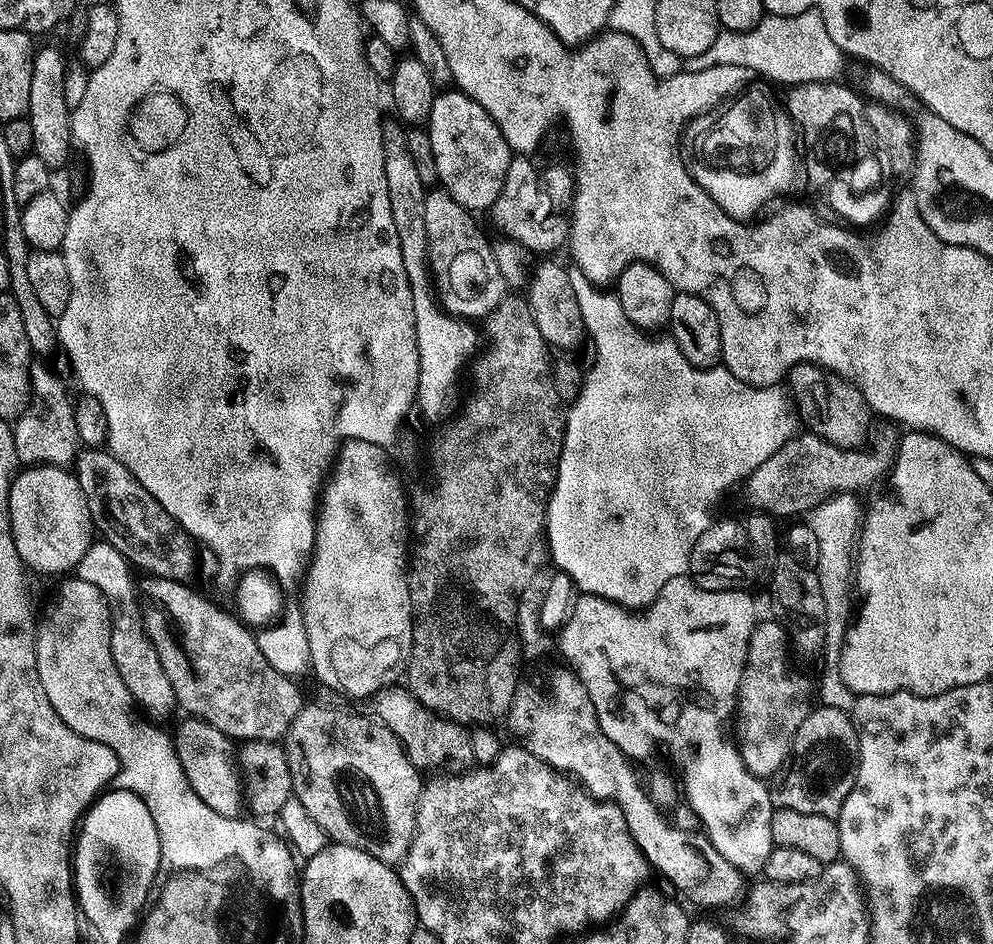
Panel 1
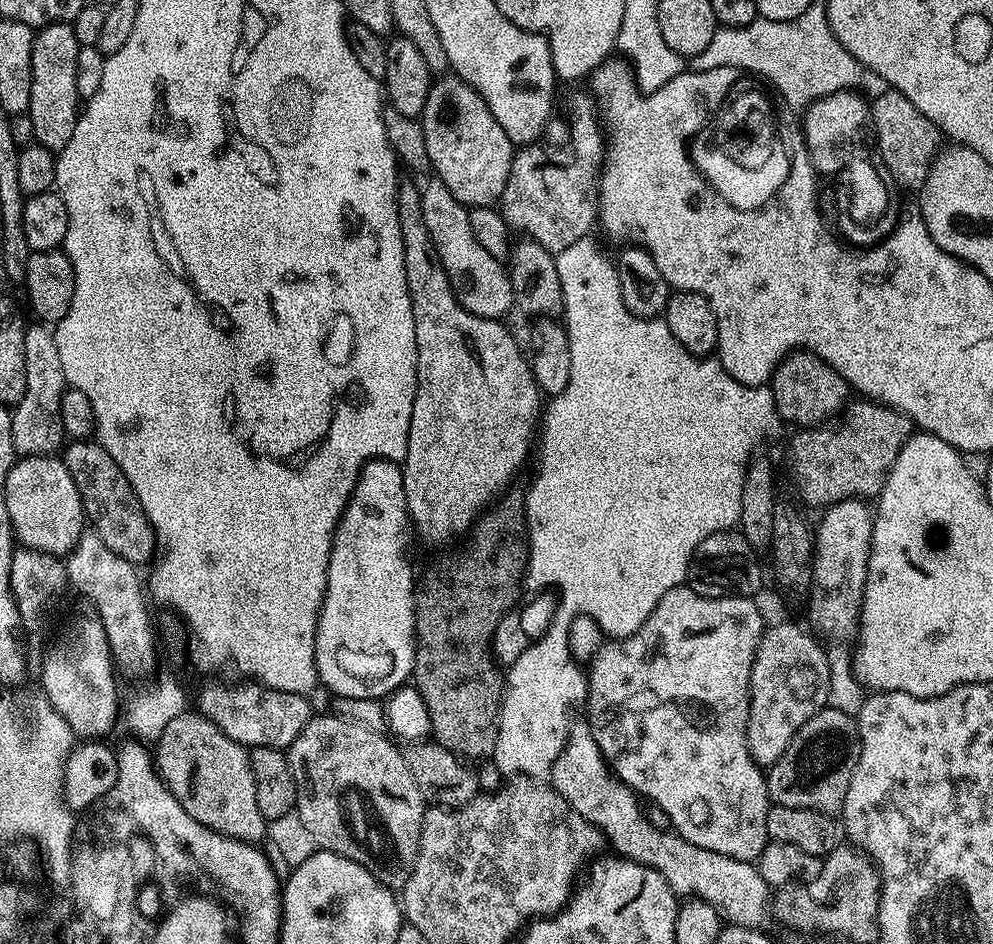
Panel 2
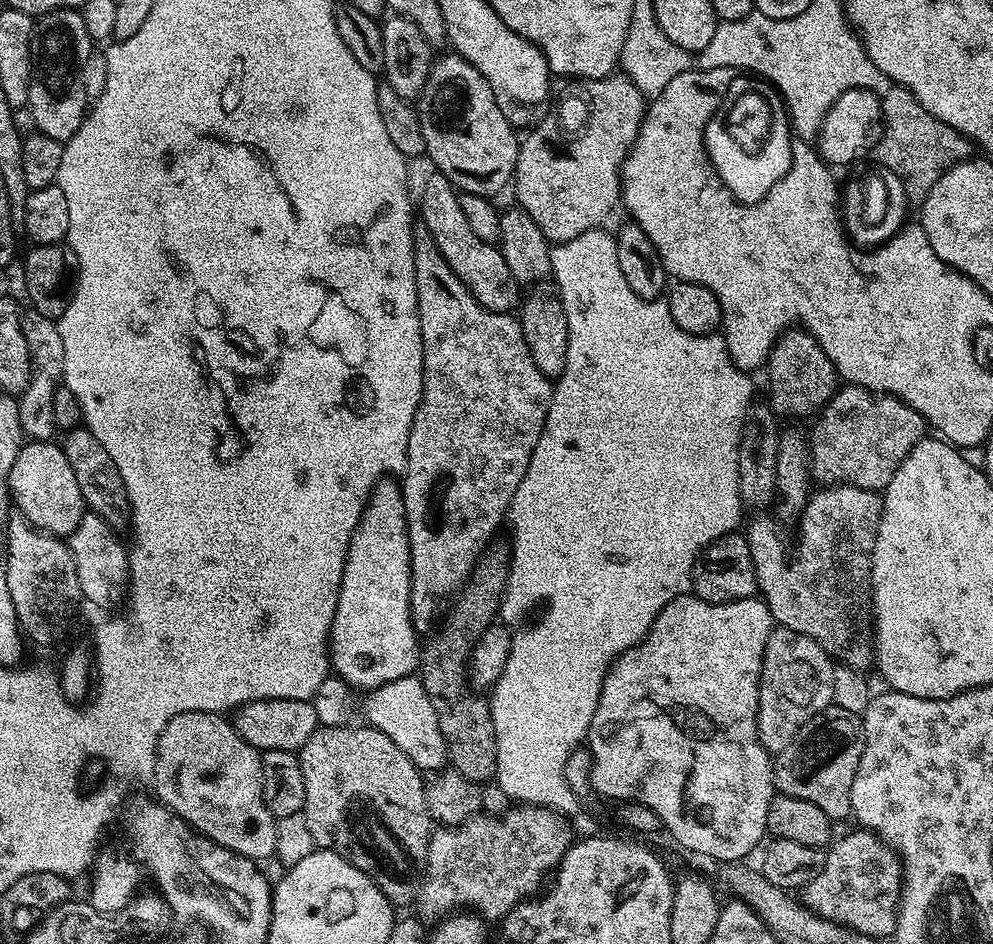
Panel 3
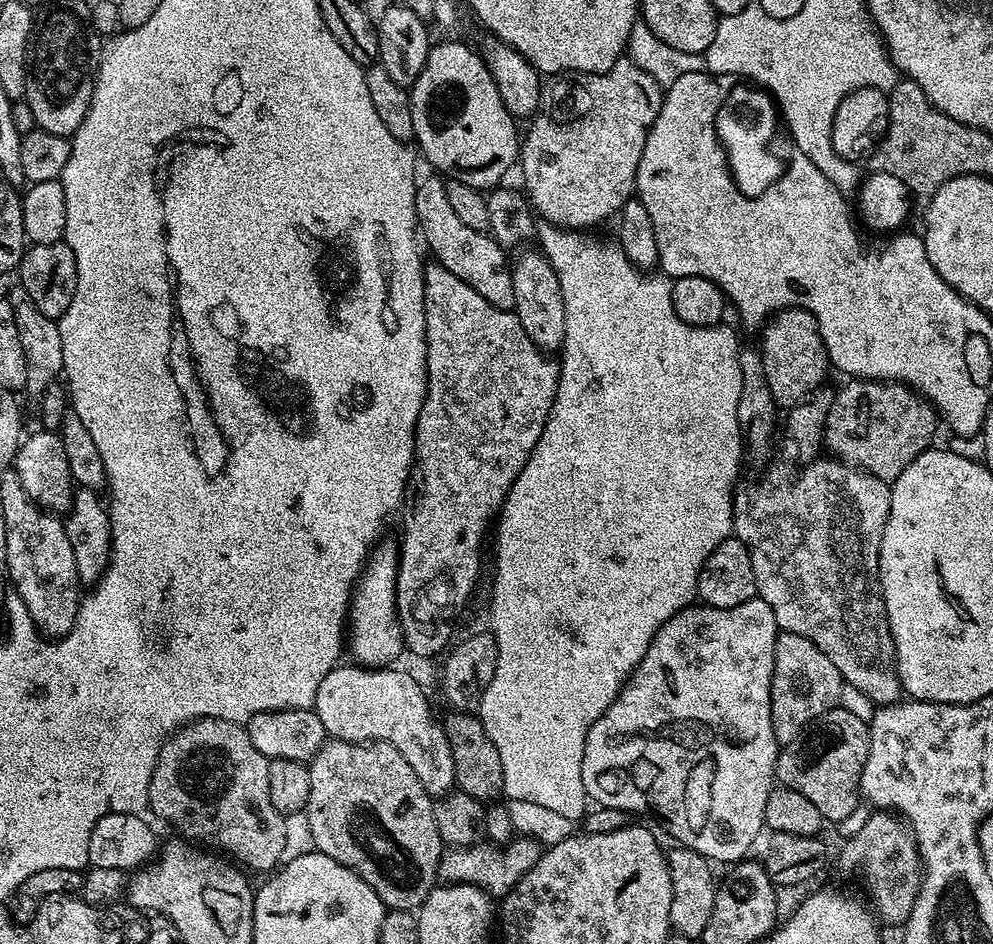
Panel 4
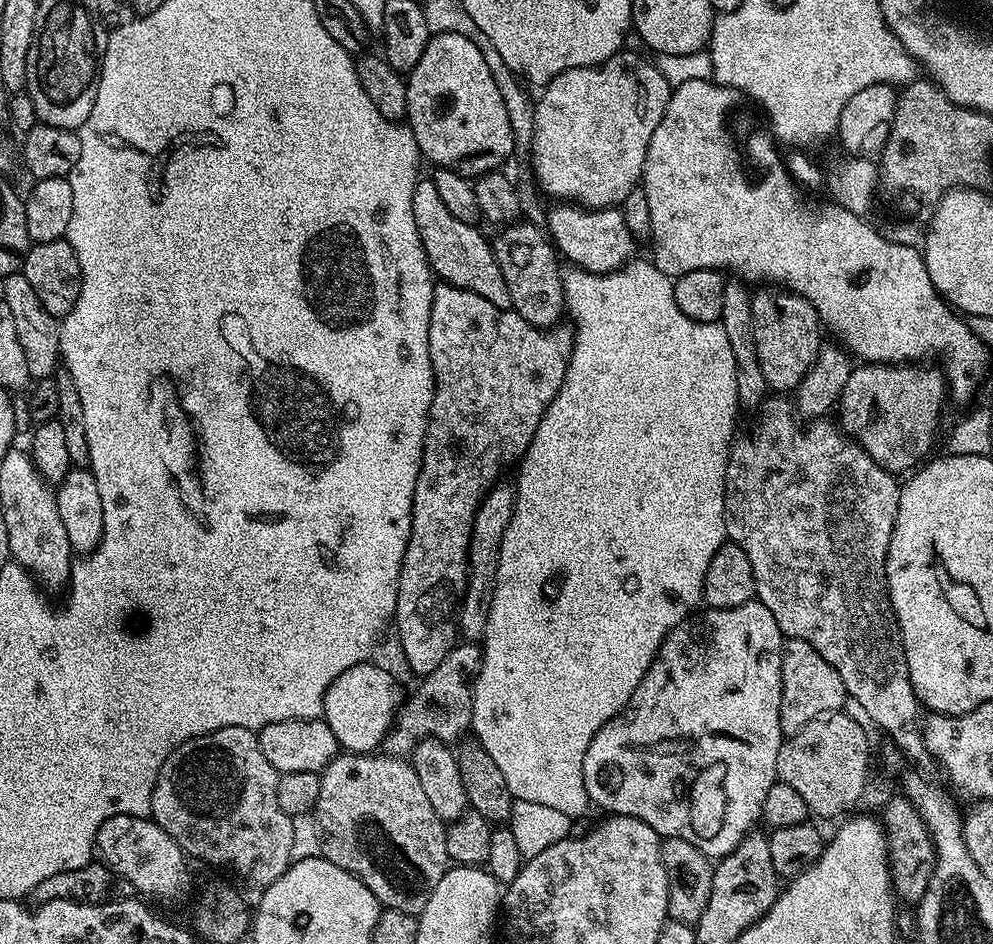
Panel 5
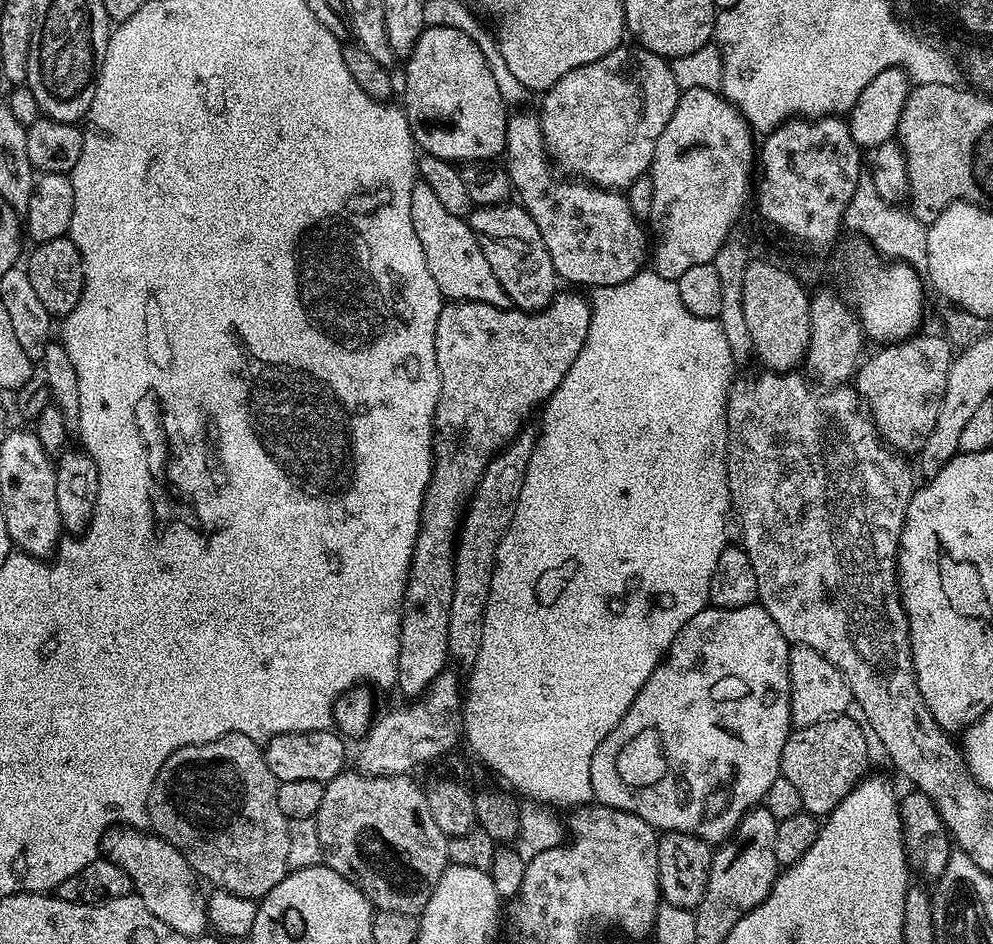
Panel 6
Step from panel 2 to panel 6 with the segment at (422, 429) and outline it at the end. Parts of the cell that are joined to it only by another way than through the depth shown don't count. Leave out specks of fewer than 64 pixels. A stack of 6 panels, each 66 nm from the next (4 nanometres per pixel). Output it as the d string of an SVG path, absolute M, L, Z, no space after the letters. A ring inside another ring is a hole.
M576 290L568 291L572 292L561 291L553 298L552 304L540 312L522 312L509 310L508 308L499 308L498 306L490 306L482 302L453 300L445 303L443 310L438 314L438 326L434 334L434 350L436 351L438 374L440 375L440 393L438 394L438 406L434 414L434 426L432 427L432 476L428 479L428 493L424 495L424 505L422 506L422 514L420 515L420 533L414 546L414 554L412 555L410 570L408 571L408 585L404 591L404 617L400 623L400 649L398 650L398 666L396 667L395 687L397 689L400 688L402 695L408 696L404 698L419 698L423 696L425 690L434 682L434 678L438 678L438 674L445 672L450 664L448 635L450 634L450 602L454 598L456 537L458 535L462 513L465 511L472 493L475 492L478 482L486 470L486 466L507 444L511 444L512 439L526 427L529 423L528 419L532 416L532 411L536 407L537 411L541 406L547 404L549 398L554 394L554 390L558 390L562 378L566 378L566 374L570 370L574 358L578 358L578 354L586 342L586 334L590 330L590 318L592 317L592 306L589 297L587 295L579 296L576 293L579 291Z

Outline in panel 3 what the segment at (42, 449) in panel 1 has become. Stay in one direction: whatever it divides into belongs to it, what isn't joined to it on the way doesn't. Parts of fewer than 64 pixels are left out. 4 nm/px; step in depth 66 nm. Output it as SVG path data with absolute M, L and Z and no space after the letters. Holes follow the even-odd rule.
M28 310L20 317L22 338L26 338L26 350L30 350L30 382L24 392L19 393L20 431L29 441L51 441L58 429L54 422L54 394L64 378L64 355L62 334L55 320Z

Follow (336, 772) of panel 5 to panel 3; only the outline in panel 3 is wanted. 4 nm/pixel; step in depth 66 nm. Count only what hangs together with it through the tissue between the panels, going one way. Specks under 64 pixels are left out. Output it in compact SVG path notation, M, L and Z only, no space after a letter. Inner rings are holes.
M347 722L340 725L317 727L316 732L310 734L310 738L300 747L298 755L300 765L302 766L302 779L306 782L306 802L304 803L303 810L306 825L310 828L310 834L313 835L313 842L317 849L336 852L342 858L346 858L346 862L350 862L355 868L365 872L378 885L384 897L393 906L408 904L411 900L413 903L420 891L420 882L424 878L424 867L426 866L426 858L428 857L428 843L434 831L434 821L428 815L428 807L426 806L426 798L424 797L425 777L412 764L411 759L386 734L371 726L363 726L364 728L351 728L351 726L352 724Z

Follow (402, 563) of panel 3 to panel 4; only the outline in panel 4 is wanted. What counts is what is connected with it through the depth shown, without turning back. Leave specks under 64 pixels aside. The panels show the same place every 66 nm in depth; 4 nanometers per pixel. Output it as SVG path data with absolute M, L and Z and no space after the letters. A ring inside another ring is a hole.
M381 543L369 555L360 579L352 593L352 603L346 617L346 648L357 665L383 669L395 665L400 652L405 651L404 636L400 633L400 619L396 617L396 571L400 565L395 543Z

